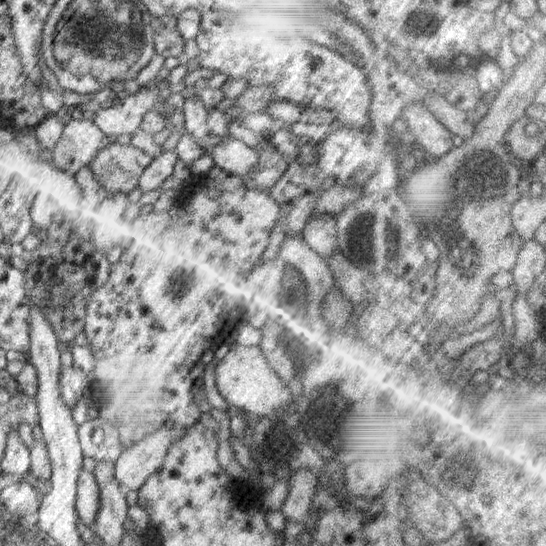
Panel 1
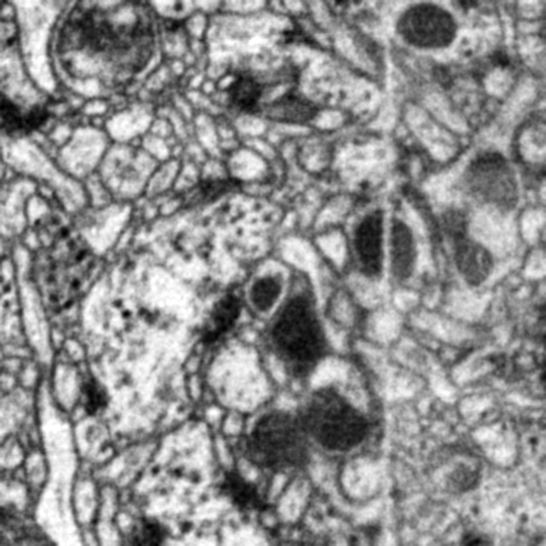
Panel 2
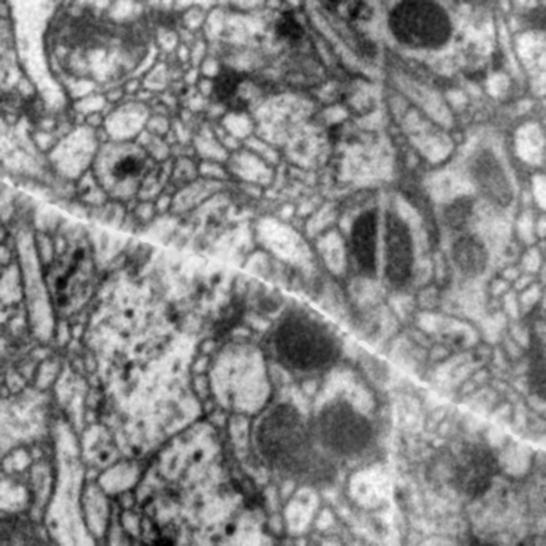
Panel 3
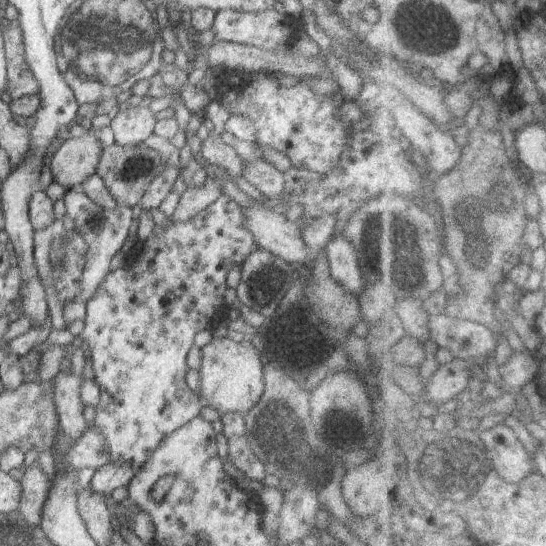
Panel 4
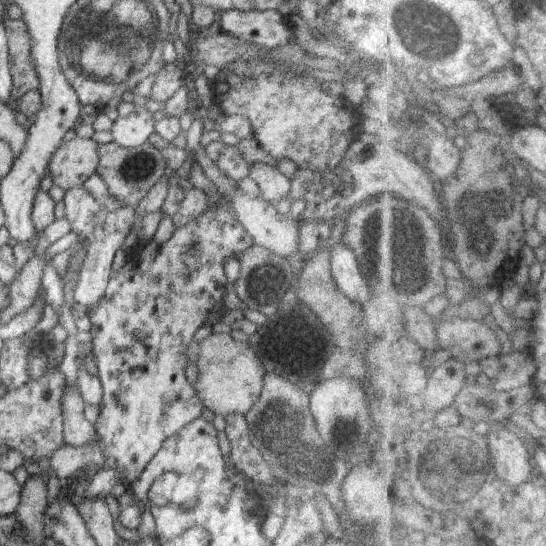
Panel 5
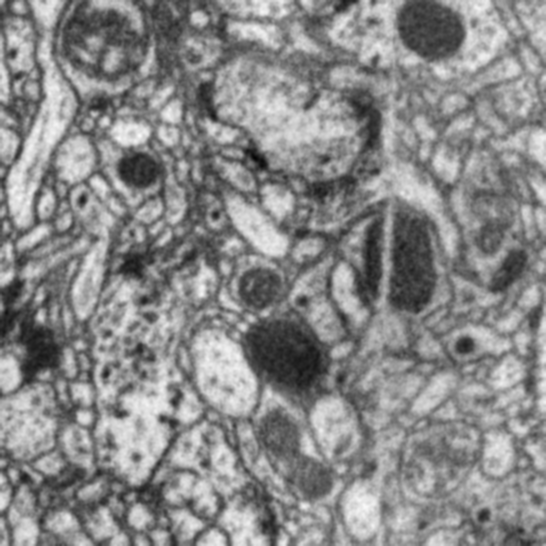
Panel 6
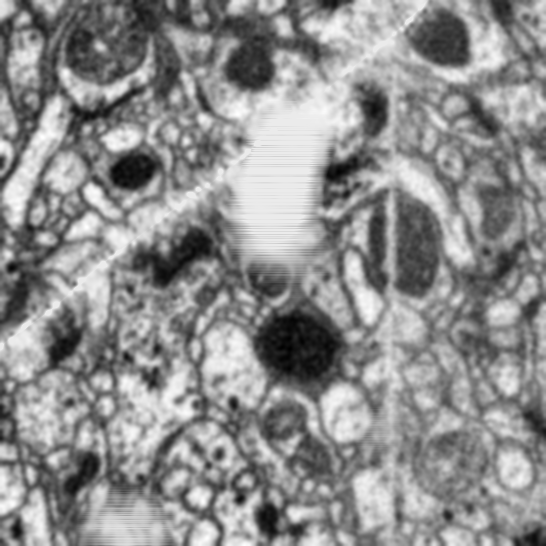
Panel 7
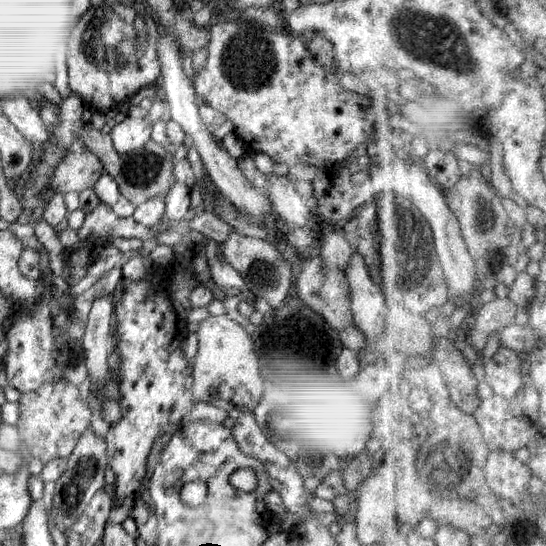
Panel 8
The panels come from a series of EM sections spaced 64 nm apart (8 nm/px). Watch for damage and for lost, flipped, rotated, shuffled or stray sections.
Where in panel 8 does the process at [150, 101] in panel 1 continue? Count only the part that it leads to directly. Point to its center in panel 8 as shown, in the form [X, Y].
[134, 134]

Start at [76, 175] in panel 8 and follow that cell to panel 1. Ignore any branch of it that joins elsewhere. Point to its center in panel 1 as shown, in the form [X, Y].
[81, 143]

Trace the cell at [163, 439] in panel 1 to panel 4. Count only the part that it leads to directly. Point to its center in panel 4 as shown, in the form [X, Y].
[115, 475]

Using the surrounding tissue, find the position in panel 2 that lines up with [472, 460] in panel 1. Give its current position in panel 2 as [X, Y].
[465, 458]

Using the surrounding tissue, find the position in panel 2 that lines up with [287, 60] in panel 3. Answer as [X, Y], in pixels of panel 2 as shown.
[293, 63]

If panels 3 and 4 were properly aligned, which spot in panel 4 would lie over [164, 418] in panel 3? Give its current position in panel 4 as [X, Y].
[158, 415]

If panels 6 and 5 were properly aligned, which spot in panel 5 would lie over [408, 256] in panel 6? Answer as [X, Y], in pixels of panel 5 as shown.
[406, 248]

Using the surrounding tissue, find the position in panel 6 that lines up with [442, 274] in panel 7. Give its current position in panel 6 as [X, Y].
[440, 286]

